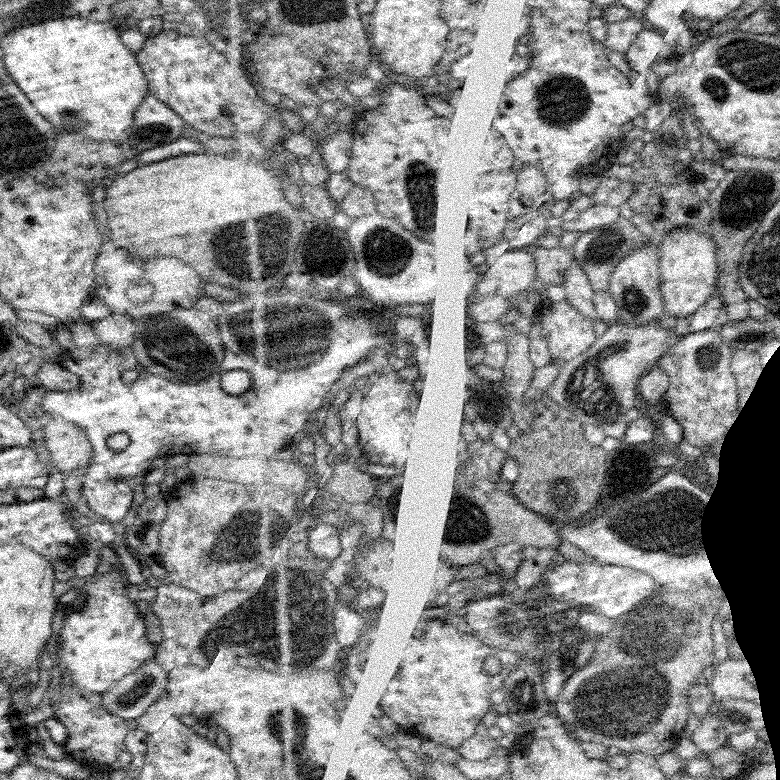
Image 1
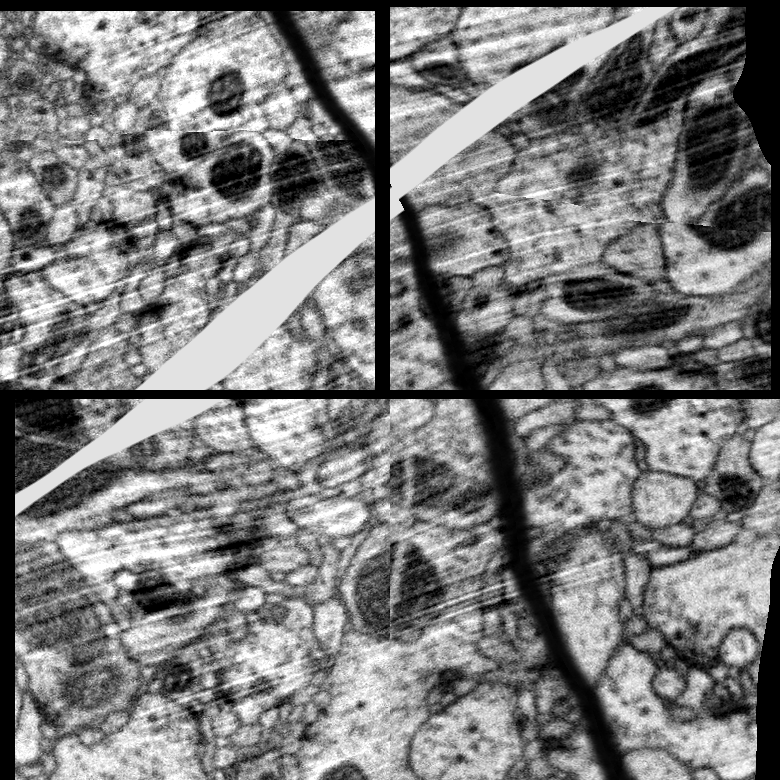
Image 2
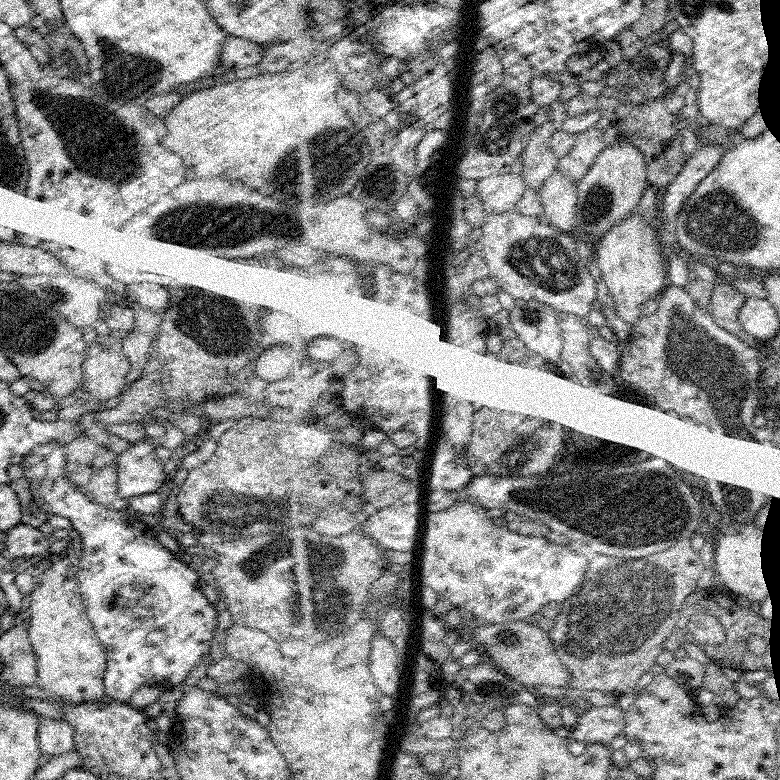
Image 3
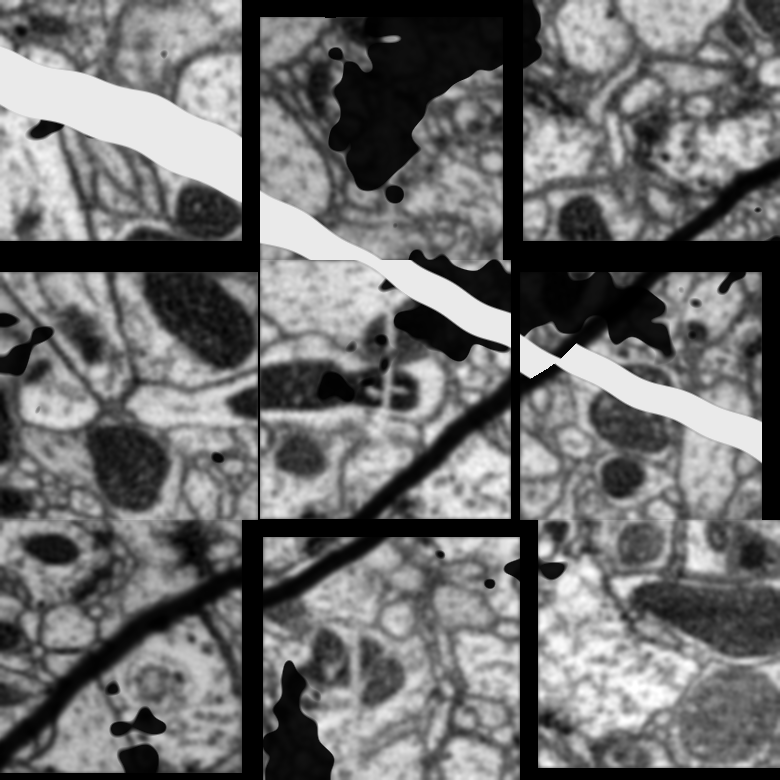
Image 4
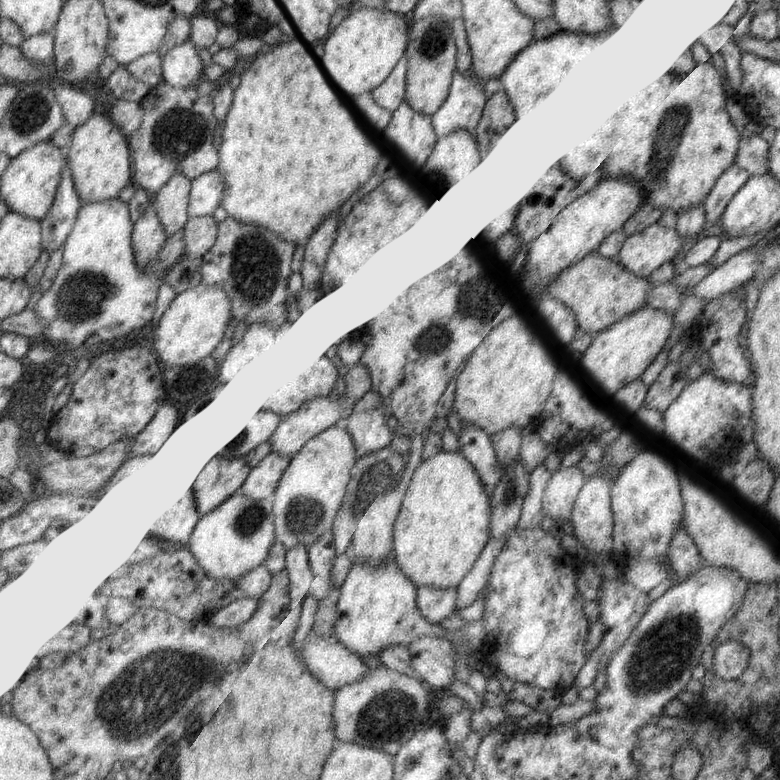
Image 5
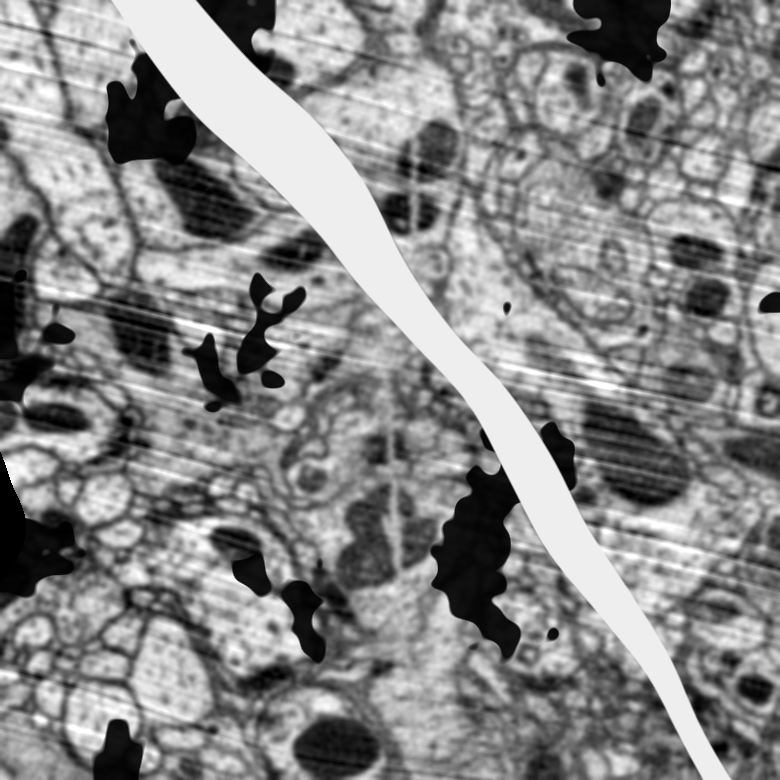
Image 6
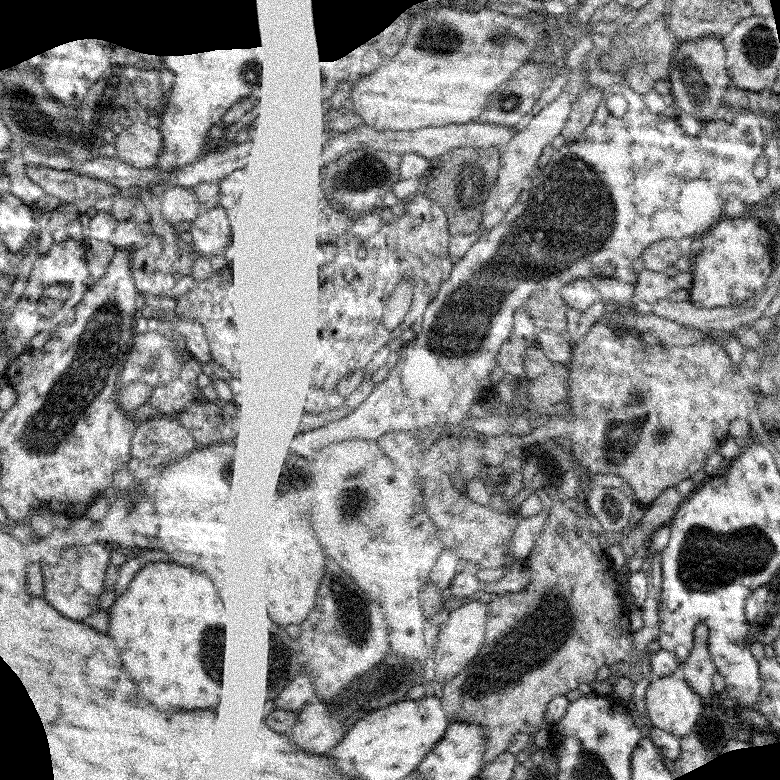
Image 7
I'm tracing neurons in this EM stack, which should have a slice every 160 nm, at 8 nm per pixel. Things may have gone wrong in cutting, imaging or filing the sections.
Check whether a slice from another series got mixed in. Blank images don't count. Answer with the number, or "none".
5

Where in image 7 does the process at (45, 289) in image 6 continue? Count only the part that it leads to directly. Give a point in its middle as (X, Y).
(457, 761)

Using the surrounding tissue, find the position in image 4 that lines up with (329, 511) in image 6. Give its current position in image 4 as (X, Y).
(288, 635)

